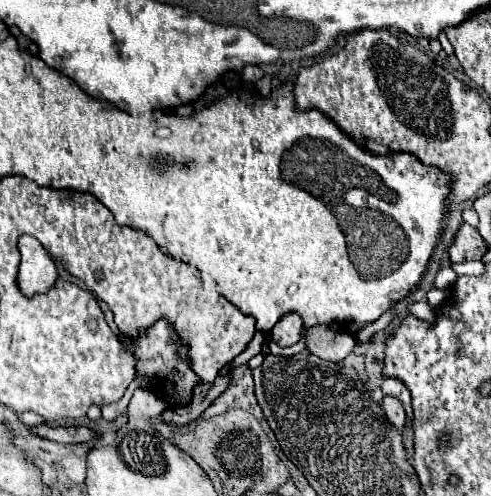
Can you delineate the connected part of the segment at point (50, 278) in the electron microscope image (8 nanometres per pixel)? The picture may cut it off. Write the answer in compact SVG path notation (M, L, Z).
M33 236L19 238L19 252L21 252L21 264L17 274L19 290L27 298L33 298L35 294L45 294L49 286L53 286L59 278L55 260Z

